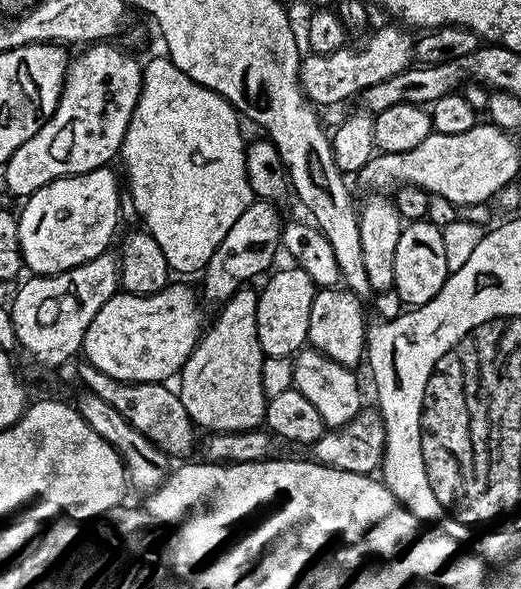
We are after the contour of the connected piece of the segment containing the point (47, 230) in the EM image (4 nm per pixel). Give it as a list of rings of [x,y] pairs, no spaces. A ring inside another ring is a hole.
[[[102,167],[74,177],[55,179],[39,187],[39,191],[35,191],[22,204],[25,206],[17,213],[19,247],[24,268],[30,274],[62,273],[103,255],[110,248],[113,232],[117,229],[117,212],[121,209],[121,197],[123,201],[122,186],[121,189],[117,186],[117,177],[111,170],[112,168]]]

